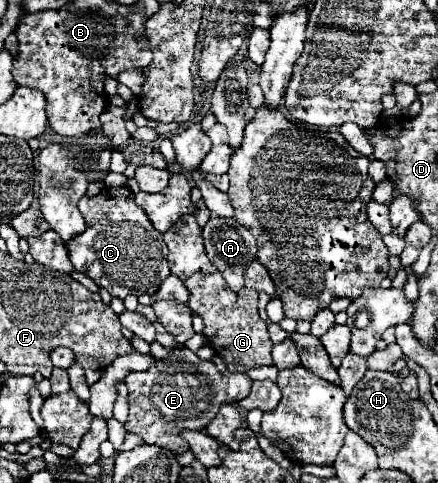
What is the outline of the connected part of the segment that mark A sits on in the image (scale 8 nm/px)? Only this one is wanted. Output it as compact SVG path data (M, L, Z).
M212 216L208 220L208 224L202 228L202 232L204 232L204 246L206 246L206 254L208 254L210 262L224 276L228 288L232 292L240 292L244 288L242 274L244 274L246 266L256 260L256 252L258 252L256 238L250 234L248 228L240 226L234 218L218 218L218 216Z

